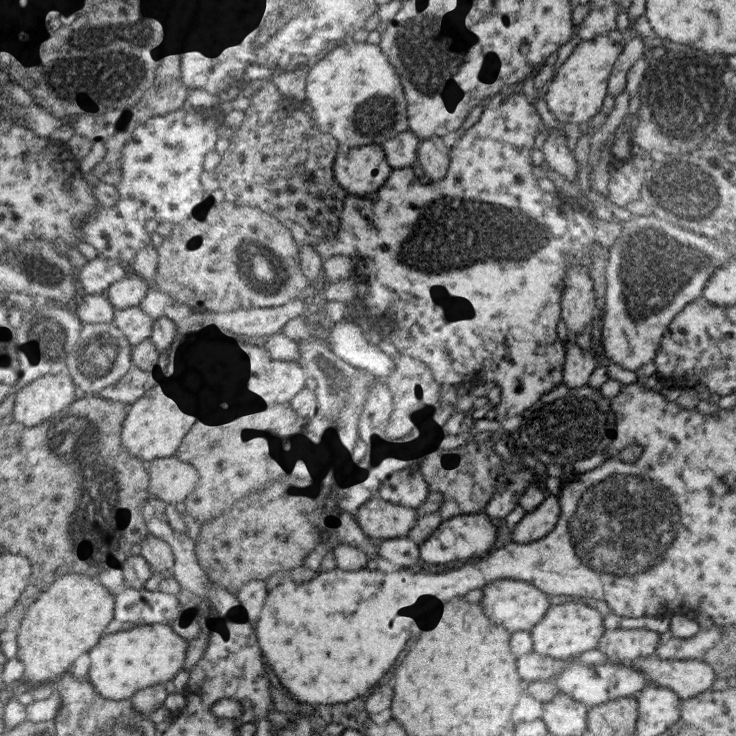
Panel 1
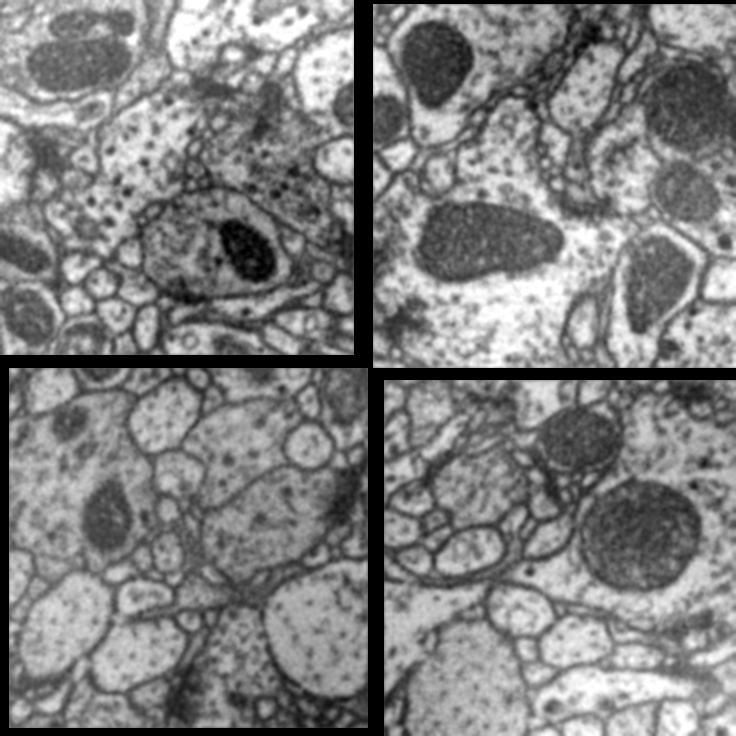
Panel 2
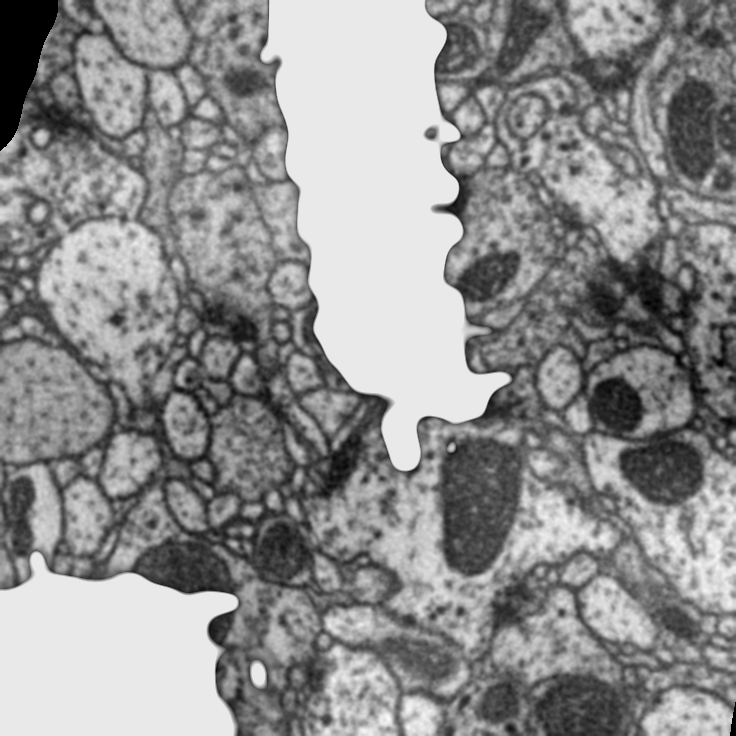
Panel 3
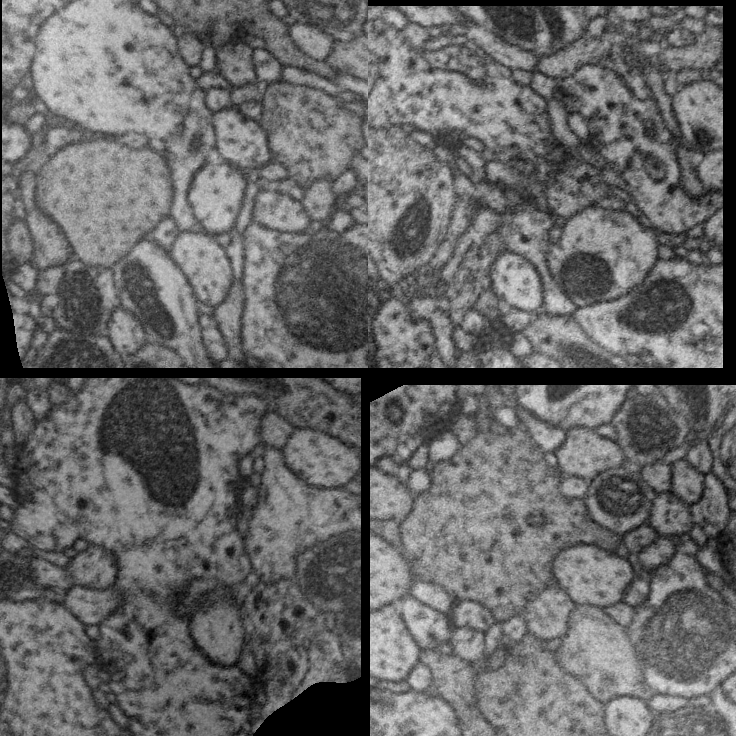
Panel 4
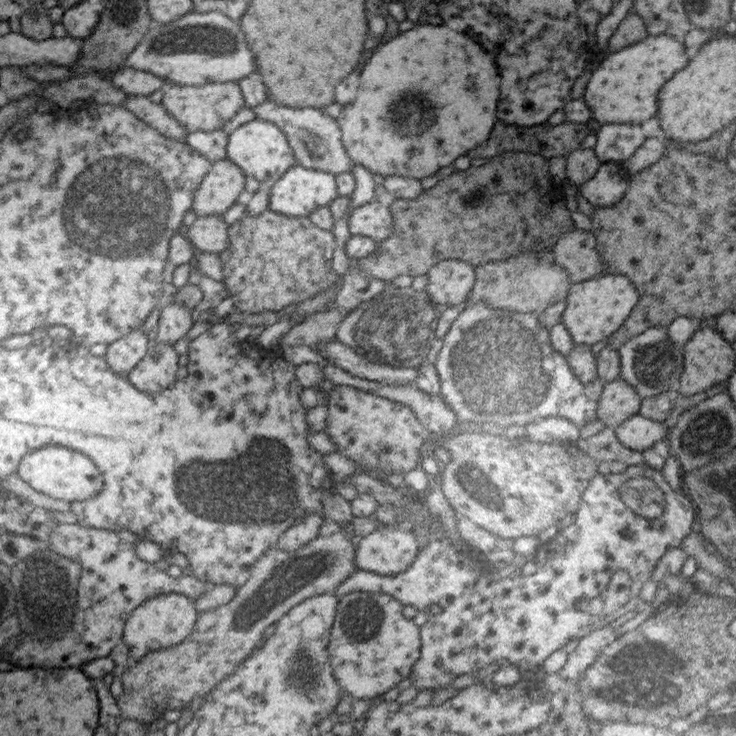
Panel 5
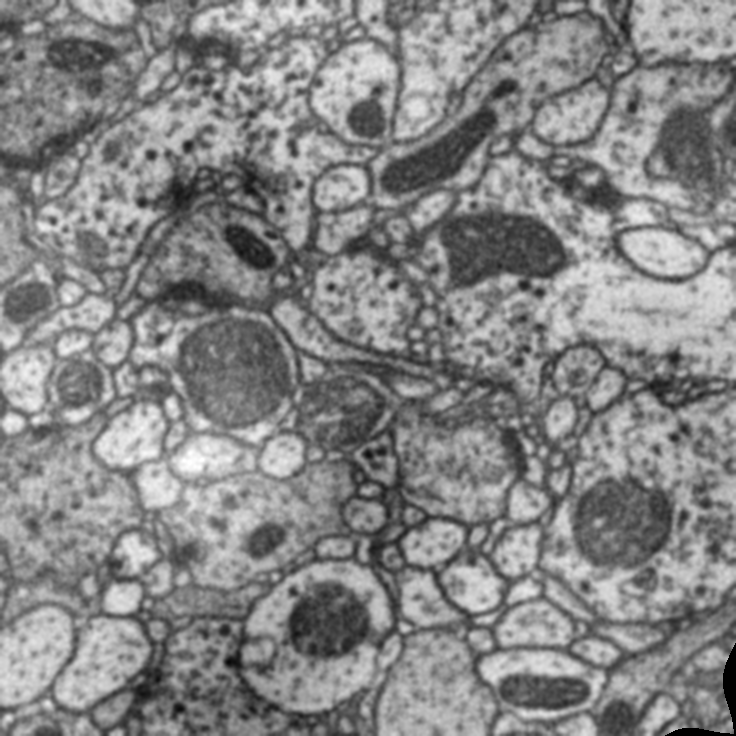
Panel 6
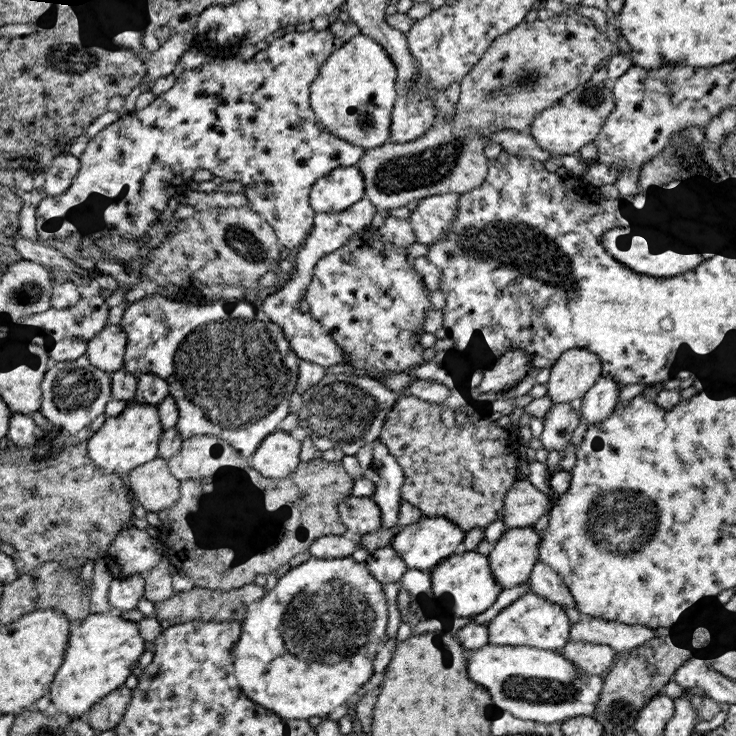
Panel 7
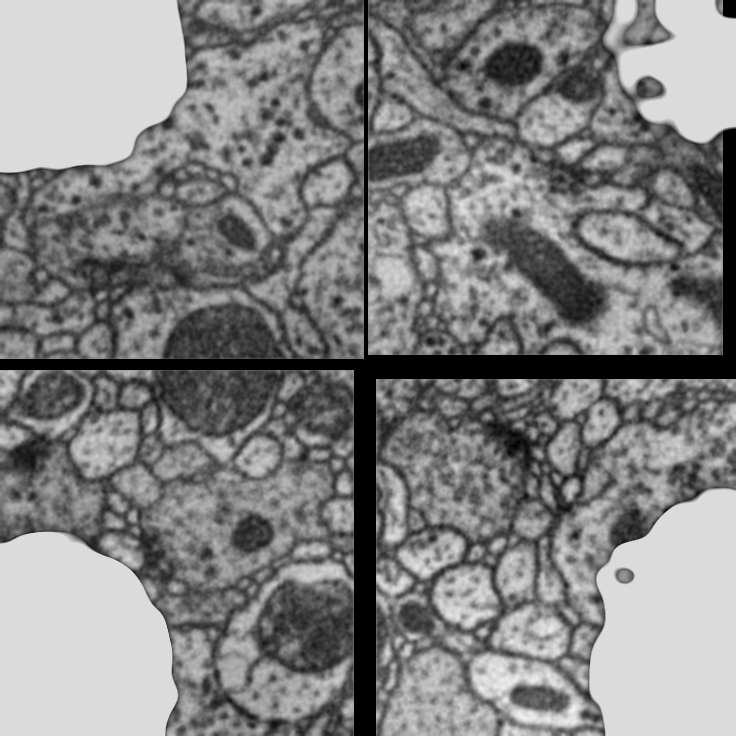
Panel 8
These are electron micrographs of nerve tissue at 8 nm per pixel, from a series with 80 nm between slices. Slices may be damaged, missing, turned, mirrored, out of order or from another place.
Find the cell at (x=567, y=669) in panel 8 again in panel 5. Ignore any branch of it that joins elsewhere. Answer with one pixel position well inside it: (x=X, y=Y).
(x=133, y=81)

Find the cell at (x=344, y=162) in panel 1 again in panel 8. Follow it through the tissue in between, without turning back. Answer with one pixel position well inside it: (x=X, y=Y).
(x=330, y=185)

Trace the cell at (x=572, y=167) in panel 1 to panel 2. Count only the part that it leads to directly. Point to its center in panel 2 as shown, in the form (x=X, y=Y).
(x=558, y=142)

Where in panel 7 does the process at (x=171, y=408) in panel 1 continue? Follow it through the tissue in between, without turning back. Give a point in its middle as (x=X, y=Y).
(x=125, y=442)

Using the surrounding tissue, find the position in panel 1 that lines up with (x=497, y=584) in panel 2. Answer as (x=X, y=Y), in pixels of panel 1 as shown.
(x=481, y=573)

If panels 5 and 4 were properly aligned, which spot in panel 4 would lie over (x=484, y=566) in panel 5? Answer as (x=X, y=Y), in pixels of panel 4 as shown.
(x=485, y=185)

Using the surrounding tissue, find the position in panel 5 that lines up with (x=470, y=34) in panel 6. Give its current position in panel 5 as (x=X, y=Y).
(x=259, y=700)

